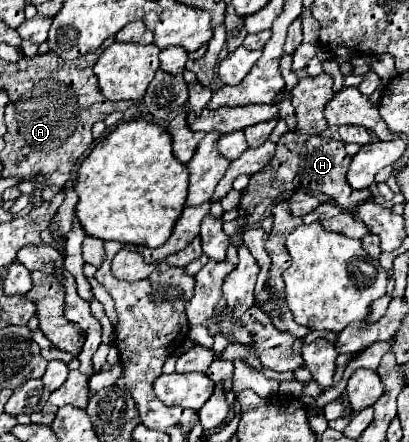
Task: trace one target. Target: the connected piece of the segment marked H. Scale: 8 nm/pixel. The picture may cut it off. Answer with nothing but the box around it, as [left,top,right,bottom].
[224,132,370,236]

